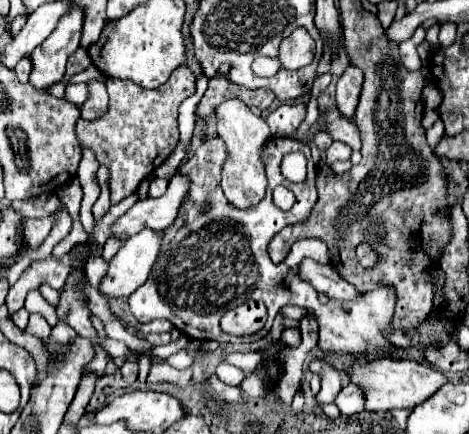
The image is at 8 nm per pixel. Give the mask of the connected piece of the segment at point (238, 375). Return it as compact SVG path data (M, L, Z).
M218 364L216 368L216 376L226 382L226 384L232 384L232 386L238 386L242 380L244 380L244 372L236 366L230 366L230 364Z

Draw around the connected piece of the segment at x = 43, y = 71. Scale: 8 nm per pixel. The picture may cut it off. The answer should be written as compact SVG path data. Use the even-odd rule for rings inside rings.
M74 8L60 18L60 24L48 36L48 40L44 40L40 48L34 48L34 52L30 54L34 62L30 82L34 88L46 90L50 84L62 80L68 56L72 56L80 48L82 26L84 12L80 12L80 8Z

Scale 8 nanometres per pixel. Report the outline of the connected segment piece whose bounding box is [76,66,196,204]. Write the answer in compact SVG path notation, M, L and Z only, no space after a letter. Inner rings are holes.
M188 66L176 68L176 72L172 72L170 80L154 90L146 90L140 88L138 84L132 84L132 80L116 80L116 78L108 78L108 96L110 96L110 104L108 104L108 112L96 120L84 120L78 118L76 122L76 138L80 142L82 148L90 148L96 154L98 164L108 166L110 170L110 204L118 204L122 198L134 194L134 190L140 186L140 182L144 178L148 178L174 150L176 142L178 142L178 106L190 98L192 94L196 94L196 76Z

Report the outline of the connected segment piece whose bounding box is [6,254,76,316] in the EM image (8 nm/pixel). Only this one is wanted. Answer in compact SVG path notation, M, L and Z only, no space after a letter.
M66 254L62 258L48 256L44 260L32 262L22 272L22 276L18 278L18 282L10 288L10 292L6 296L6 306L10 310L10 316L24 306L24 298L26 298L26 294L32 288L38 288L42 284L48 284L48 286L60 290L64 286L64 280L70 274L70 270L72 270L74 264L76 264L76 258L70 256L70 254Z

